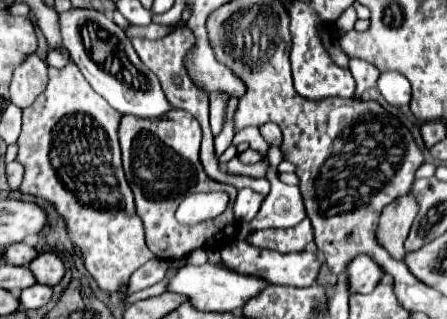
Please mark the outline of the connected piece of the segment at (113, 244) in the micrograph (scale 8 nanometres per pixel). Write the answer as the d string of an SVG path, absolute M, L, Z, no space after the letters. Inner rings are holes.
M69 63L63 69L49 67L49 83L45 91L31 107L23 109L23 131L17 141L17 161L25 167L25 177L19 191L43 197L55 205L57 213L67 221L71 241L81 249L87 271L101 289L111 293L121 291L129 283L129 277L149 259L153 259L145 245L143 221L133 207L133 193L121 167L121 149L117 141L119 119L121 113L117 113L99 93L91 89L75 63Z

